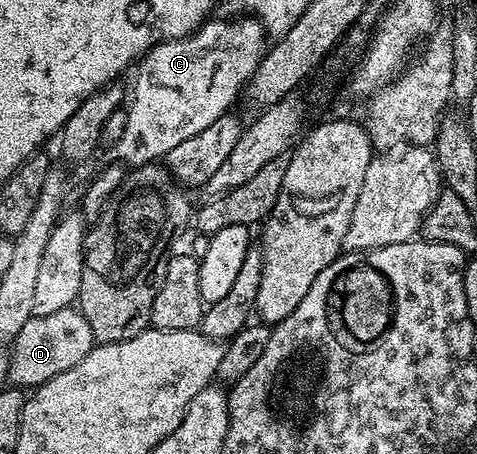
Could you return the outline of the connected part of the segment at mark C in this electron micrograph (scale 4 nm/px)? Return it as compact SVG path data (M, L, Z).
M254 17L219 18L223 19L212 18L183 39L164 39L143 56L137 67L139 72L135 75L135 88L132 91L130 88L129 102L125 107L125 133L109 151L112 160L131 169L162 160L169 149L177 149L181 141L189 141L189 137L201 133L201 129L209 129L217 117L228 114L234 108L231 106L235 98L244 94L247 82L268 50L269 39L262 23Z

